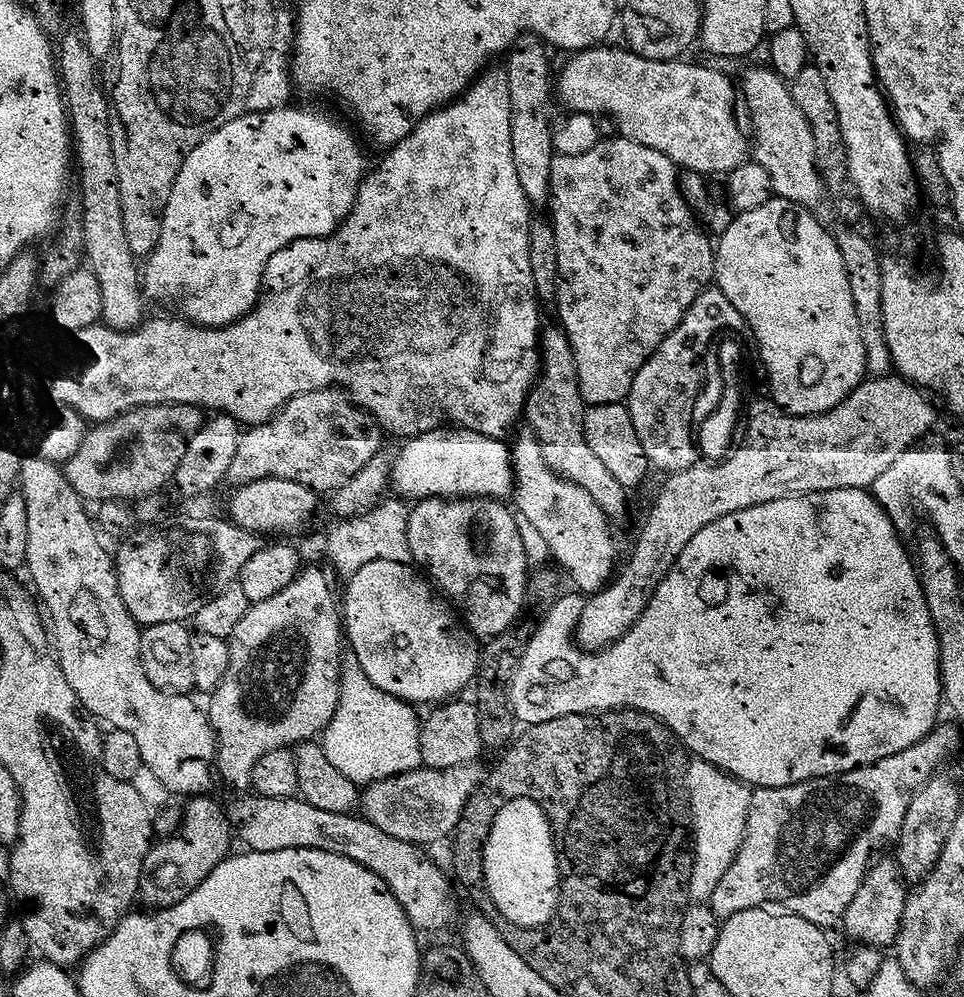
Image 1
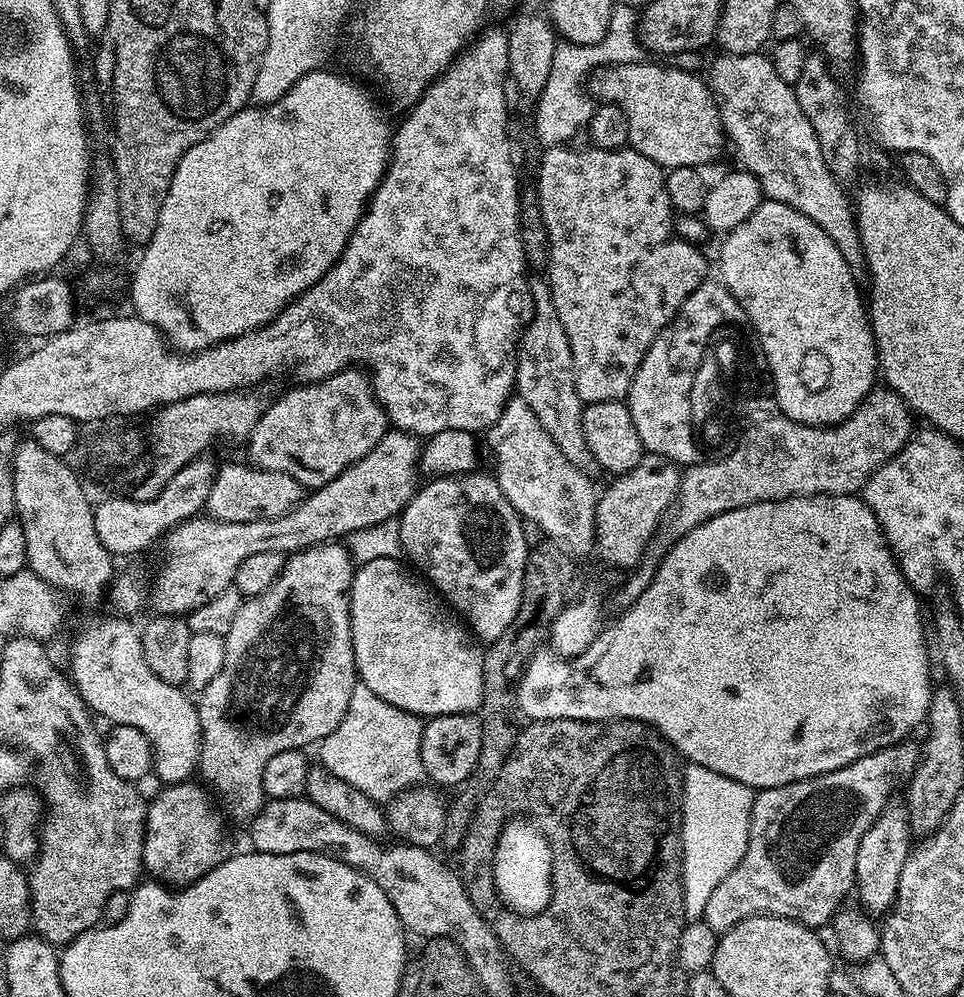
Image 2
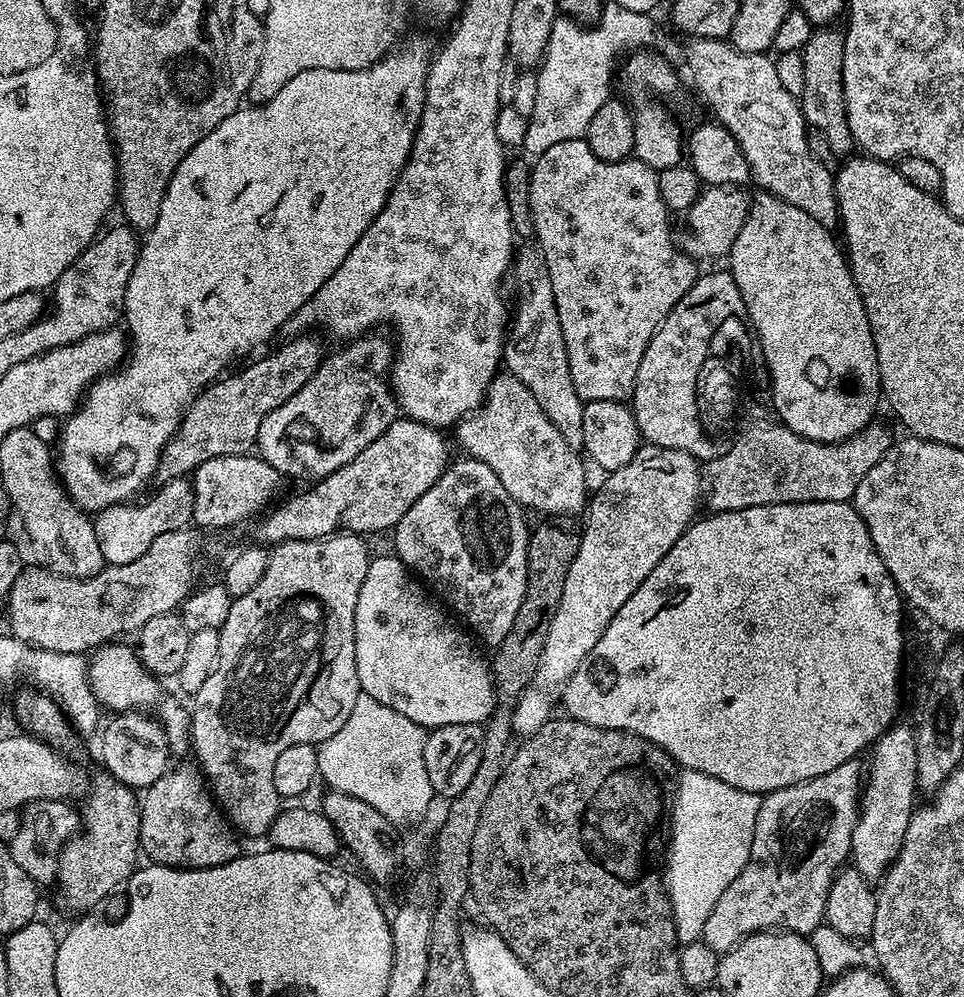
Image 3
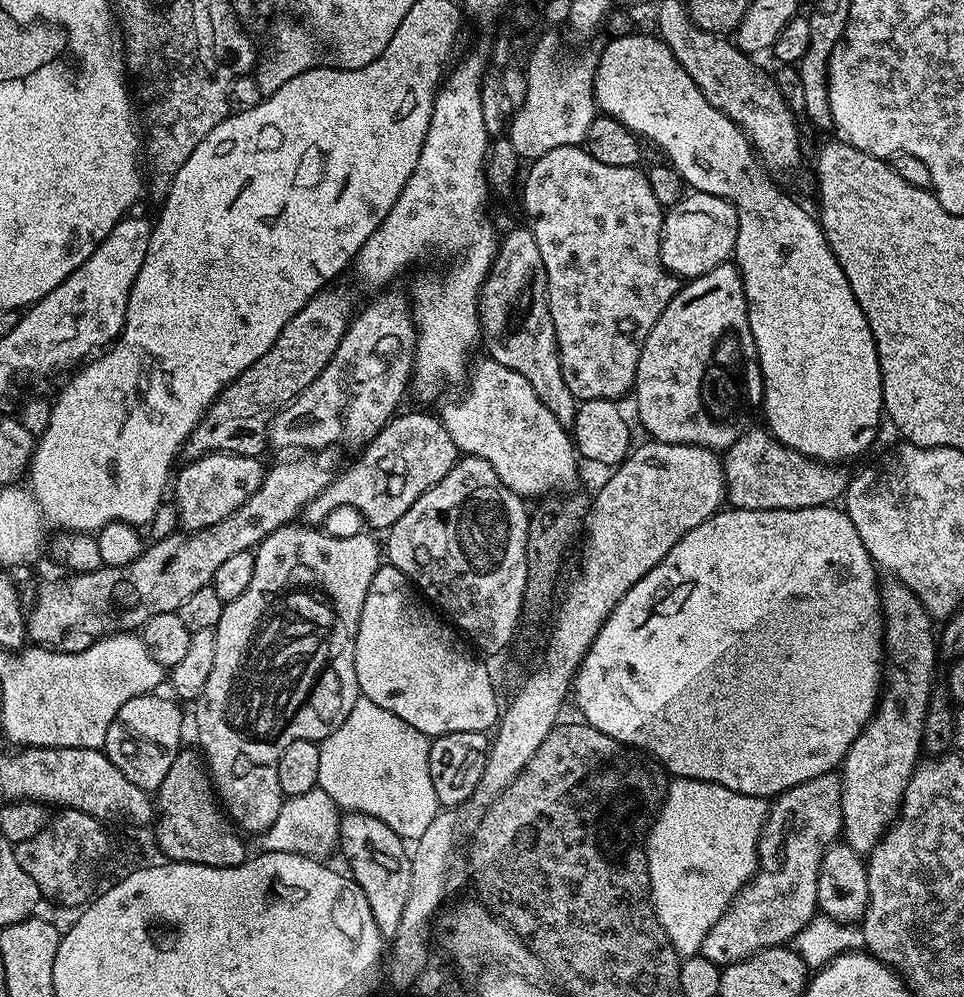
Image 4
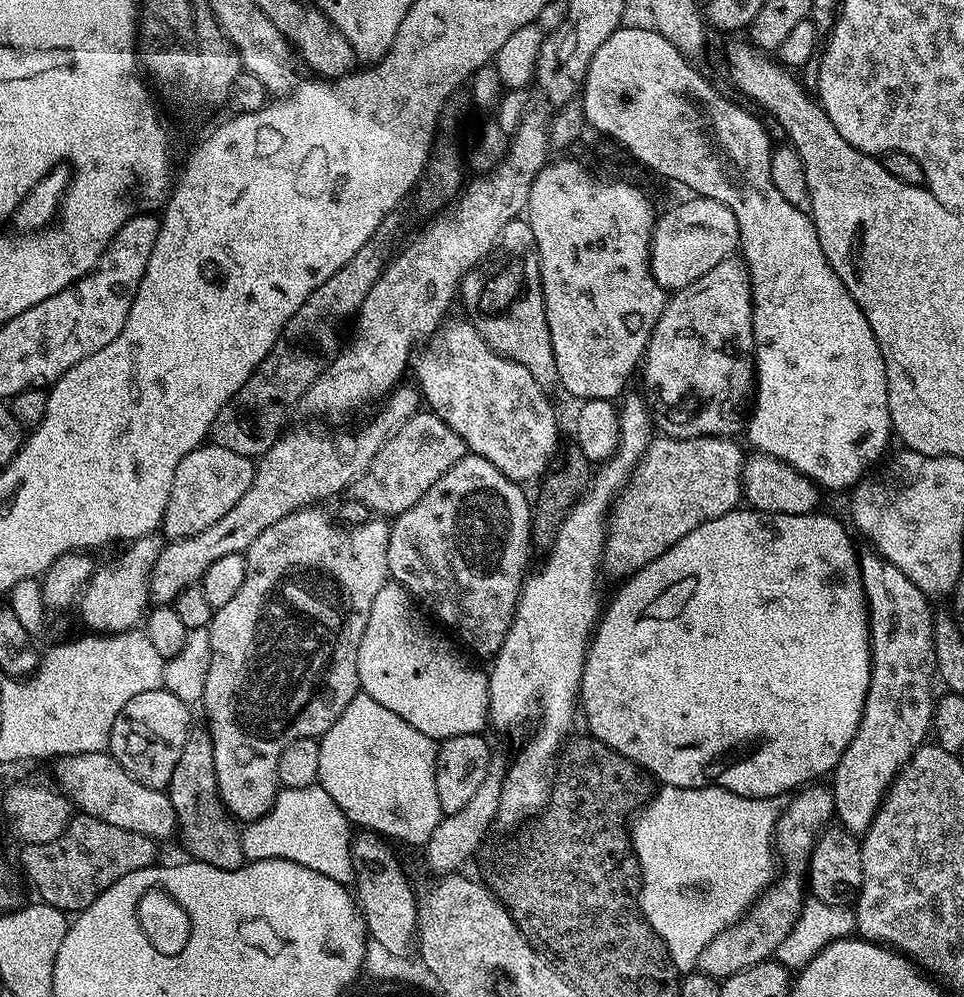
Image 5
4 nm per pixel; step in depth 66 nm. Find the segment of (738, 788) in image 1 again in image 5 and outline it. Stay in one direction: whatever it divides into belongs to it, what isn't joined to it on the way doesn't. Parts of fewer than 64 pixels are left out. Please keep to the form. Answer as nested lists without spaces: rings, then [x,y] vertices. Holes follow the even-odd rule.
[[[664,786],[636,813],[630,824],[630,839],[632,841],[632,851],[636,853],[636,861],[640,867],[638,907],[644,921],[656,931],[658,938],[662,938],[677,972],[681,974],[691,973],[696,968],[698,954],[702,954],[702,950],[706,950],[706,942],[710,942],[710,938],[714,938],[722,930],[729,928],[731,924],[737,924],[744,917],[744,913],[751,908],[752,903],[776,879],[778,875],[778,857],[774,851],[774,837],[776,835],[776,823],[781,811],[781,801],[776,798],[746,798],[725,788],[670,788]]]

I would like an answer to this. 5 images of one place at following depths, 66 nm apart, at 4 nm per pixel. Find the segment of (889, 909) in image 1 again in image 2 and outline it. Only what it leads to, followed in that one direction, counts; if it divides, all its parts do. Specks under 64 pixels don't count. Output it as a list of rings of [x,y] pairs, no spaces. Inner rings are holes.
[[[889,806],[881,812],[874,826],[870,826],[866,834],[862,834],[862,842],[858,842],[854,892],[855,895],[860,895],[859,907],[873,917],[883,917],[892,907],[894,898],[898,894],[898,878],[902,874],[902,866],[906,866],[906,858],[910,851],[908,836],[910,837],[910,829],[907,807]]]

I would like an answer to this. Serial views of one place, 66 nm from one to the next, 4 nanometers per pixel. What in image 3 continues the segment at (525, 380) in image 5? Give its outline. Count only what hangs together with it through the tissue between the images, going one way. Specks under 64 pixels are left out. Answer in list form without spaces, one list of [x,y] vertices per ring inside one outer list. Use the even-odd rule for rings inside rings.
[[[510,374],[493,376],[488,384],[488,393],[484,395],[484,403],[472,415],[464,417],[455,425],[455,432],[461,446],[468,451],[465,453],[471,459],[486,462],[486,466],[498,474],[498,482],[506,486],[506,494],[510,494],[510,498],[514,498],[521,508],[533,508],[536,512],[552,514],[554,516],[551,517],[554,518],[564,518],[560,516],[579,515],[587,507],[588,489],[586,490],[586,472],[579,458],[581,455],[562,438],[550,418],[542,414],[542,406],[538,406],[534,394],[530,394],[530,390],[526,390],[518,378]]]

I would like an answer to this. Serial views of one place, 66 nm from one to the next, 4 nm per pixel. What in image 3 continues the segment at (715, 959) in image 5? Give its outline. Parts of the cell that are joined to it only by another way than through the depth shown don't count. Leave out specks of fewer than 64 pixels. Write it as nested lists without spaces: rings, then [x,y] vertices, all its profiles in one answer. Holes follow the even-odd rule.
[[[854,759],[834,766],[834,770],[826,774],[818,774],[818,778],[767,793],[760,801],[758,818],[754,822],[750,858],[742,874],[738,874],[738,878],[722,890],[718,902],[714,902],[714,910],[710,910],[710,918],[706,918],[702,943],[717,954],[723,954],[753,932],[783,930],[811,934],[821,927],[825,923],[826,898],[832,879],[849,863],[852,855],[852,835],[860,817],[861,791],[862,764]]]

